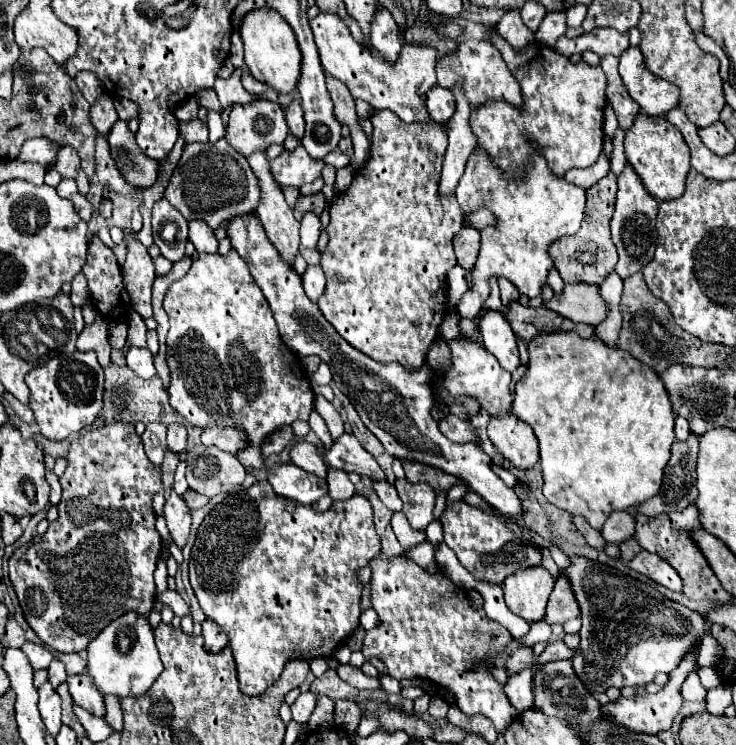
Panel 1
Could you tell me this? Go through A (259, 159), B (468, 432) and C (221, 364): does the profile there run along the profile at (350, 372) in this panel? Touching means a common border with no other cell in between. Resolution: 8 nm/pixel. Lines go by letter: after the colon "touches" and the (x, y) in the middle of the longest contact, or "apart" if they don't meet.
A: touches (270, 239)
B: touches (453, 440)
C: touches (267, 301)

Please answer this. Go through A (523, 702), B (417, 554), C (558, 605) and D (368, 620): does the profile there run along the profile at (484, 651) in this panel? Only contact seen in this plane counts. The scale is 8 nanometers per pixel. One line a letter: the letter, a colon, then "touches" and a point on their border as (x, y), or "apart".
A: touches (509, 699)
B: touches (420, 566)
C: apart
D: touches (378, 618)

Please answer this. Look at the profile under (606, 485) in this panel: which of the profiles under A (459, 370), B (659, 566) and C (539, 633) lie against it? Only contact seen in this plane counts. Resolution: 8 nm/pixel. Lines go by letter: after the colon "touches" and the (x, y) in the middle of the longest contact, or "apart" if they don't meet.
A: touches (511, 401)
B: apart
C: apart

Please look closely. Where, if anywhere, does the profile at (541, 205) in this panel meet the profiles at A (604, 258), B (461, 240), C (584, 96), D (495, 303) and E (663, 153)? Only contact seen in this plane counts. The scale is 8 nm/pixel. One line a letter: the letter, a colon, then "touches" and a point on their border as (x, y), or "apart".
A: touches (571, 234)
B: touches (478, 251)
C: touches (502, 167)
D: touches (490, 289)
E: apart

